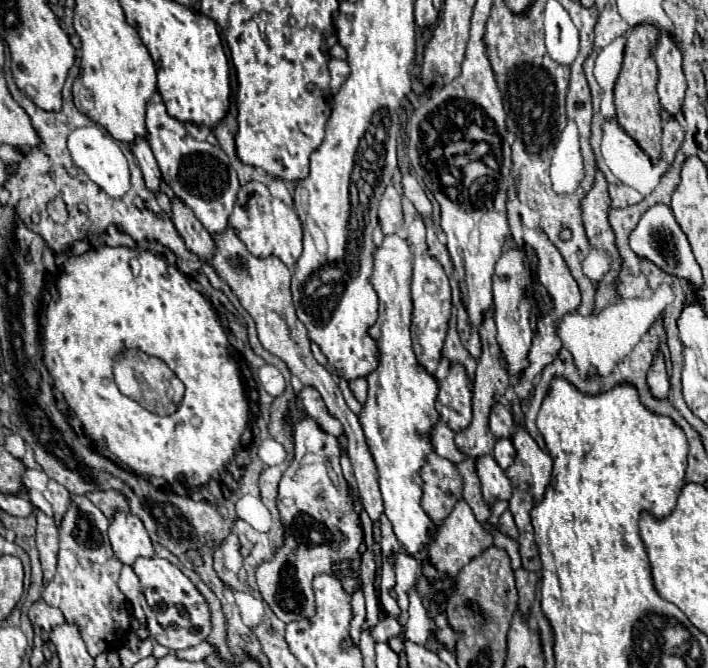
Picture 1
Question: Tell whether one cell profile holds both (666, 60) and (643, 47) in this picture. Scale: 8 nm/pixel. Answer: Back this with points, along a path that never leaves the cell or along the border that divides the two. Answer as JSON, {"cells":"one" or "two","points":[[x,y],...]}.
{"cells":"two","points":[[661,31],[661,35],[657,47],[654,49],[653,56],[658,68],[657,92],[662,106],[663,118]]}

